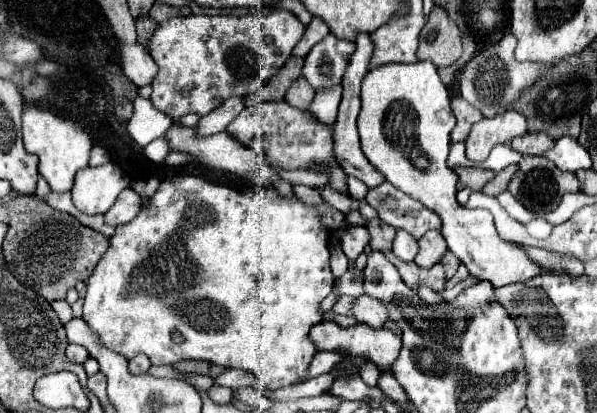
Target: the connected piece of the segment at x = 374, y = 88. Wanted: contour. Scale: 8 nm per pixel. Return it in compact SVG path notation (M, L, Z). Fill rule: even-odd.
M431 61L417 63L387 63L371 69L361 83L361 113L359 135L361 149L369 163L397 189L409 197L421 201L427 209L435 211L441 221L441 233L451 253L455 253L477 279L487 279L495 287L527 281L541 273L541 267L533 263L525 251L499 239L493 217L485 209L461 209L455 199L457 177L447 167L449 133L455 127L455 115L451 111L451 99L447 87L437 75L437 67ZM425 157L429 165L419 169L415 161Z

